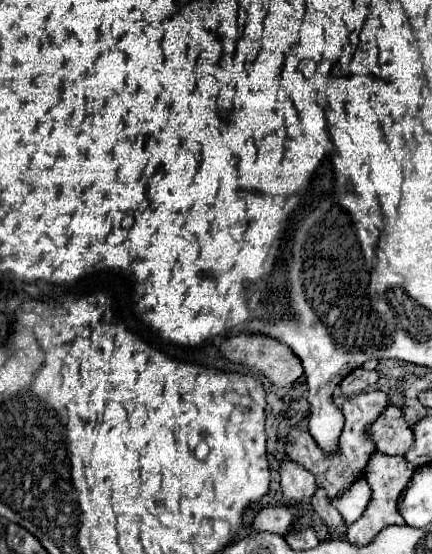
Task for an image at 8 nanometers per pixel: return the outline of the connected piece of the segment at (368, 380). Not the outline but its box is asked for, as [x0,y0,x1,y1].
[341,369,379,397]

